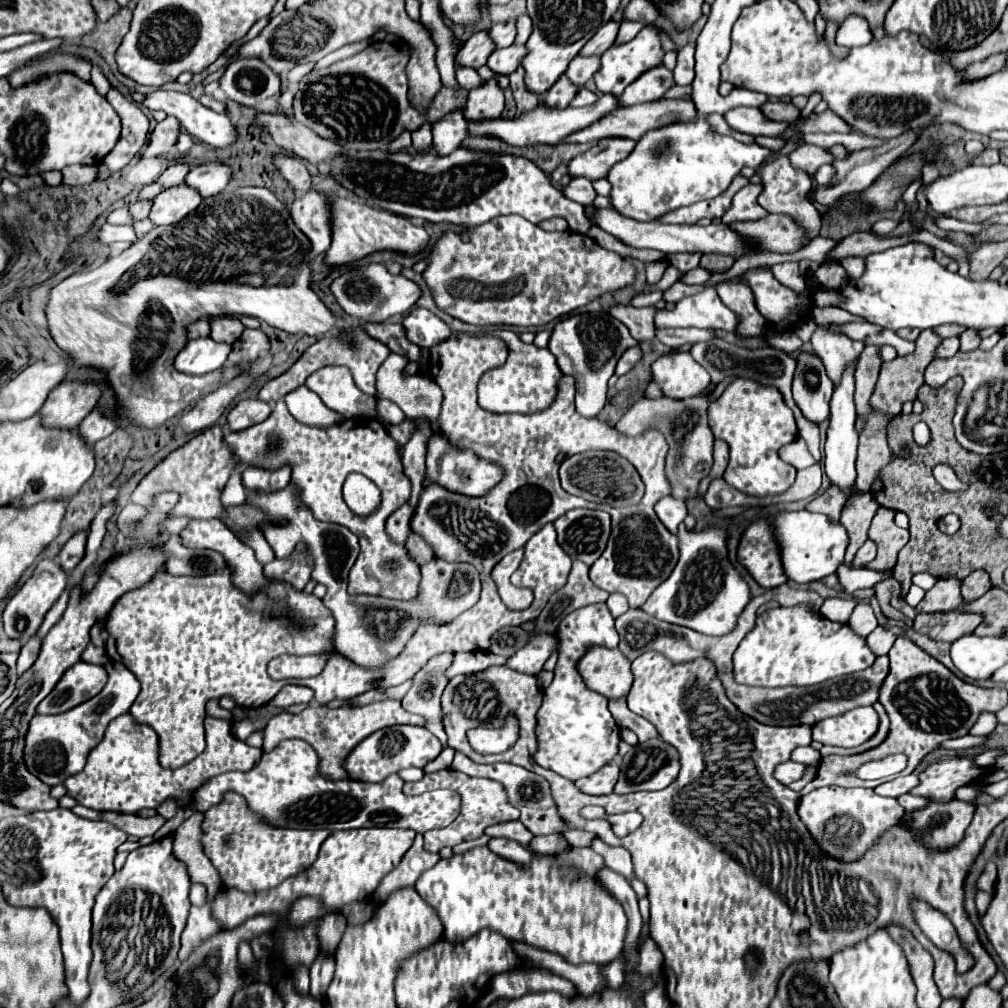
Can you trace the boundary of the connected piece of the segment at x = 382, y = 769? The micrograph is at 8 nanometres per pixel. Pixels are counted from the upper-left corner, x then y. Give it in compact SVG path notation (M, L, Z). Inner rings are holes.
M394 725L380 729L372 733L366 741L358 743L344 759L344 769L350 779L354 781L370 781L378 783L386 779L392 773L398 773L400 769L408 767L424 767L432 759L436 759L442 751L442 743L424 727L412 727L412 725Z

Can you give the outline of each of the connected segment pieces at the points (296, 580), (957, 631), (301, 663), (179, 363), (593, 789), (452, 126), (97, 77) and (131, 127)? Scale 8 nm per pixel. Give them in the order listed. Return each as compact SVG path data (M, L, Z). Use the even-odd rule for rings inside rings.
M298 543L294 553L290 553L286 559L274 559L268 565L268 577L278 581L288 581L296 589L304 589L304 585L310 581L312 569L314 561L306 551L306 543Z
M948 611L938 615L918 613L914 619L914 631L928 635L932 639L942 641L956 641L966 633L972 633L982 623L982 615L978 613L964 613L964 611Z
M282 655L282 657L274 657L268 663L268 675L272 679L314 677L314 675L318 675L322 671L324 661L326 661L324 655L306 655L306 657Z
M210 337L192 339L186 343L182 353L176 357L174 367L184 373L204 375L204 373L220 369L226 363L230 351L232 351L230 345L216 343Z
M610 761L606 763L606 767L602 767L602 771L596 771L590 777L578 779L576 787L590 795L608 795L612 793L616 779L618 779L618 763Z
M458 111L450 113L442 121L434 123L432 133L438 155L450 155L450 151L458 149L458 145L466 139L466 121Z
M92 67L92 85L96 87L98 95L106 97L106 91L110 89L110 83L108 83L108 79L102 75L102 71L98 67Z
M110 89L108 99L114 111L118 111L122 130L114 149L98 163L96 179L106 179L112 175L112 172L126 167L140 153L142 145L146 143L146 135L149 133L149 120L142 113L142 109L134 105L134 101L124 97L118 89Z

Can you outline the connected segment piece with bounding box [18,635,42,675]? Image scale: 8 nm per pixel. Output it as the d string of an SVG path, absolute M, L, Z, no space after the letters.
M34 635L34 639L30 639L20 649L20 655L18 655L18 675L22 675L24 671L28 671L28 667L36 661L36 657L40 653L40 645L42 645L42 639L38 635Z

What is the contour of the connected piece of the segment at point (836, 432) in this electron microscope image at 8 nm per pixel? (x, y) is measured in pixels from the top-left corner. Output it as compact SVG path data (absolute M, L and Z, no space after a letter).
M846 371L840 385L834 389L832 401L830 401L830 427L828 427L828 439L826 439L826 457L824 457L824 469L826 475L834 485L838 485L848 497L854 495L854 461L856 461L856 447L858 447L858 431L854 429L856 423L856 409L854 409L854 371Z

